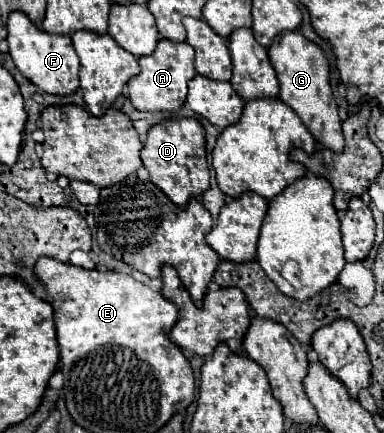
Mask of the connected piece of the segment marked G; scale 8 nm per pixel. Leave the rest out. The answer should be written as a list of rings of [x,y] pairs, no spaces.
[[[298,29],[276,35],[272,41],[272,49],[268,47],[268,53],[272,65],[278,69],[280,81],[278,97],[300,115],[300,119],[310,129],[316,141],[320,141],[324,147],[332,151],[340,151],[344,147],[344,137],[340,129],[338,105],[330,89],[330,63],[326,53],[314,41],[306,39]]]

